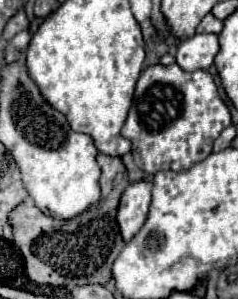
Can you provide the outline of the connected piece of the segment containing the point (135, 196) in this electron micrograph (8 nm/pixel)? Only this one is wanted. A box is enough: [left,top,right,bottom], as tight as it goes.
[116,180,152,242]

